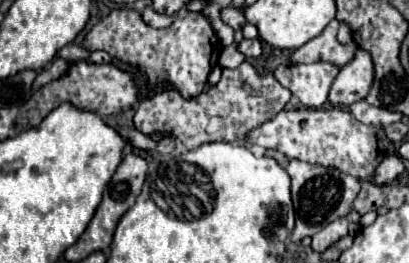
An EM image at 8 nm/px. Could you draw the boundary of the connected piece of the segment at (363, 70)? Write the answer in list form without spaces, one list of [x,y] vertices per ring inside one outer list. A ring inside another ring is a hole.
[[[359,49],[353,63],[349,63],[349,67],[343,67],[335,77],[329,91],[329,103],[351,105],[355,101],[365,99],[373,83],[373,73],[375,71],[373,71],[371,55]]]

